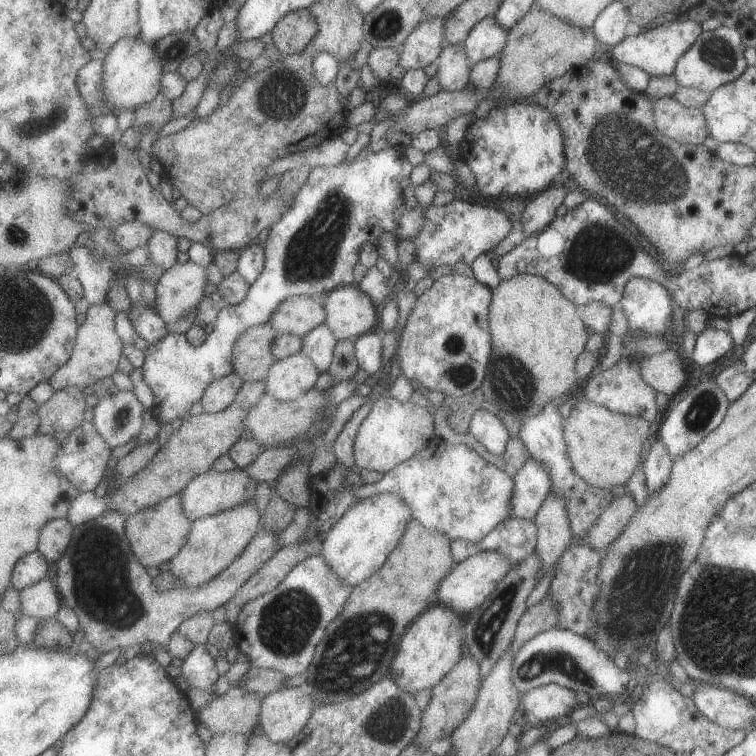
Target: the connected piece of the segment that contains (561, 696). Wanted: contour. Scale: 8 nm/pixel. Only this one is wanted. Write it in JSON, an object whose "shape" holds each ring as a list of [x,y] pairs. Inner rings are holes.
{"shape":[[[548,683],[547,685],[534,688],[534,690],[530,690],[530,692],[523,693],[521,701],[525,710],[522,714],[524,721],[538,725],[551,725],[553,721],[560,718],[560,716],[569,716],[575,709],[581,707],[576,690],[570,690],[570,688],[566,688],[566,686],[560,686],[554,683]]]}

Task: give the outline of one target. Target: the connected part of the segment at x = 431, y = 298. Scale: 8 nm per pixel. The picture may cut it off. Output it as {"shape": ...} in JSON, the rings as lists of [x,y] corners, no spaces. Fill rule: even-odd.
{"shape":[[[444,275],[434,282],[433,286],[417,298],[411,312],[398,350],[400,367],[409,380],[414,380],[432,391],[462,398],[476,389],[486,378],[488,360],[492,354],[492,340],[488,324],[488,312],[492,302],[492,289],[479,279],[459,275]]]}

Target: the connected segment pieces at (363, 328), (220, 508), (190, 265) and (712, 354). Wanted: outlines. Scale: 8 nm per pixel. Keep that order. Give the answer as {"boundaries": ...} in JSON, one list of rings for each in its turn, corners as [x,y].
{"boundaries":[[[[358,284],[342,286],[328,294],[328,324],[339,340],[357,339],[376,328],[378,303]]],[[[236,468],[232,472],[218,472],[212,470],[202,474],[190,482],[190,486],[183,490],[184,510],[190,520],[199,520],[202,517],[208,517],[220,514],[225,510],[232,510],[236,506],[244,506],[246,502],[256,502],[256,492],[262,480],[252,478],[249,468]]],[[[192,260],[178,263],[174,268],[165,272],[159,282],[156,302],[158,302],[160,316],[166,320],[170,333],[187,334],[191,328],[198,324],[200,306],[206,298],[206,284],[210,283],[206,266],[201,266]]],[[[716,327],[705,328],[697,335],[694,351],[689,361],[696,362],[698,366],[708,366],[722,356],[726,356],[734,346],[729,331]]]]}

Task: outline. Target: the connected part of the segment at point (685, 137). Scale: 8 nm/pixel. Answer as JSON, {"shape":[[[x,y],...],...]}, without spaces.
{"shape":[[[674,97],[653,100],[654,124],[666,136],[682,144],[701,145],[708,137],[706,118],[699,108],[686,108]]]}

